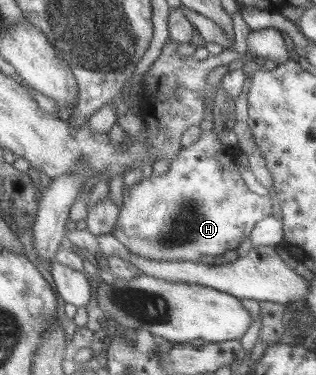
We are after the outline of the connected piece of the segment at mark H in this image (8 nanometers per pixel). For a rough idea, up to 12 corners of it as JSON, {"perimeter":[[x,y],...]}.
{"perimeter":[[215,129],[121,191],[150,261],[220,257],[271,213]]}

